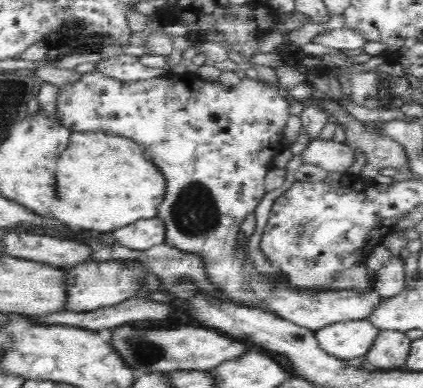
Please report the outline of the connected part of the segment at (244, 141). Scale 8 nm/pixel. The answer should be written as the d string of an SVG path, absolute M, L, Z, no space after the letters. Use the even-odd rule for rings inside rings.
M90 72L82 75L78 81L62 86L62 96L60 96L59 105L60 115L58 118L64 126L72 129L72 131L112 131L112 133L128 135L128 137L132 137L136 139L136 141L142 143L142 145L146 147L147 156L162 169L162 173L164 173L166 181L168 181L166 196L164 196L164 200L162 204L160 204L158 210L158 215L160 215L160 217L164 219L164 223L166 223L165 242L171 244L171 246L174 246L175 248L180 248L181 250L186 250L188 252L196 252L197 254L202 254L206 257L206 261L208 261L206 267L208 267L208 273L210 273L210 281L212 281L218 288L222 288L221 292L225 292L228 296L234 298L234 300L240 300L240 302L242 302L254 299L264 299L264 301L266 301L266 307L268 307L272 313L276 313L300 326L312 329L315 332L319 328L332 324L333 322L369 319L372 317L372 314L384 304L387 298L384 297L379 286L374 286L370 289L340 289L320 294L300 294L299 292L293 292L290 288L276 283L272 278L270 278L269 281L266 281L262 275L256 273L247 254L236 248L235 239L243 220L246 220L248 214L254 213L254 209L265 194L263 186L267 172L274 168L273 163L276 160L276 156L288 150L288 146L284 142L284 130L286 130L286 124L288 124L288 120L290 120L291 104L291 97L289 97L277 84L267 83L260 79L249 78L247 76L236 86L226 88L222 86L220 82L206 80L203 76L194 72L182 74L178 74L178 72L165 73L158 78L142 80L140 82L122 82L120 80L108 78L107 76L104 77L103 74L98 74L97 72Z

